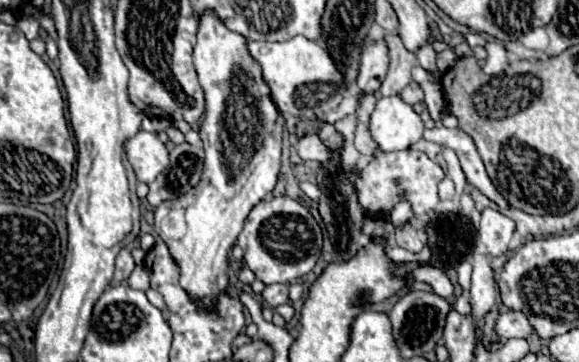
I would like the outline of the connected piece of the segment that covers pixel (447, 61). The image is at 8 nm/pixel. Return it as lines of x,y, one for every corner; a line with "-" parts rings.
444,49
440,53
436,53
436,61
438,61
438,69
450,69
456,63
456,55
450,49

